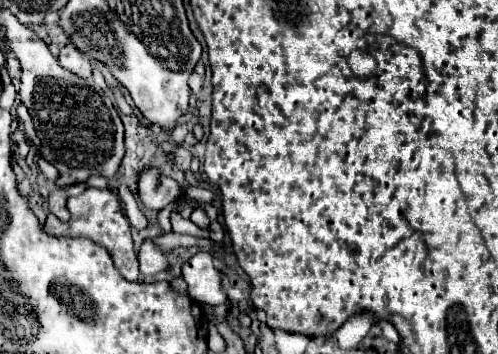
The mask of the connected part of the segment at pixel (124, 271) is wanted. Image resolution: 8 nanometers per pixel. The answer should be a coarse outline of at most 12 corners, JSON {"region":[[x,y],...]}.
{"region":[[109,188],[67,200],[69,222],[47,216],[49,236],[107,248],[127,280],[139,278],[129,222]]}

